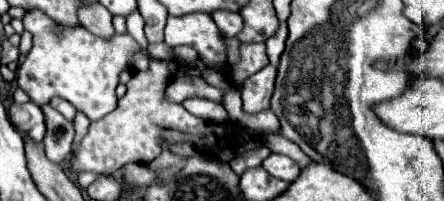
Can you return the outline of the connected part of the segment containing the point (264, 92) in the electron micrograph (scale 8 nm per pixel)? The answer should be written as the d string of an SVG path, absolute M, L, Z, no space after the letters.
M266 65L252 77L244 81L242 87L242 101L244 101L244 111L248 113L258 113L270 107L270 97L272 97L272 87L276 81L276 67Z

